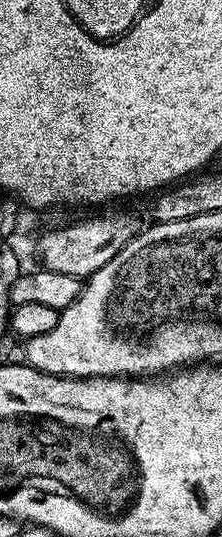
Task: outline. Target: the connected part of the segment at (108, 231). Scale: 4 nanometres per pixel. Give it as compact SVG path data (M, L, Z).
M92 217L89 221L76 221L41 235L39 264L50 271L59 271L61 275L87 279L94 271L106 267L106 263L110 263L137 232L138 225L124 217Z

